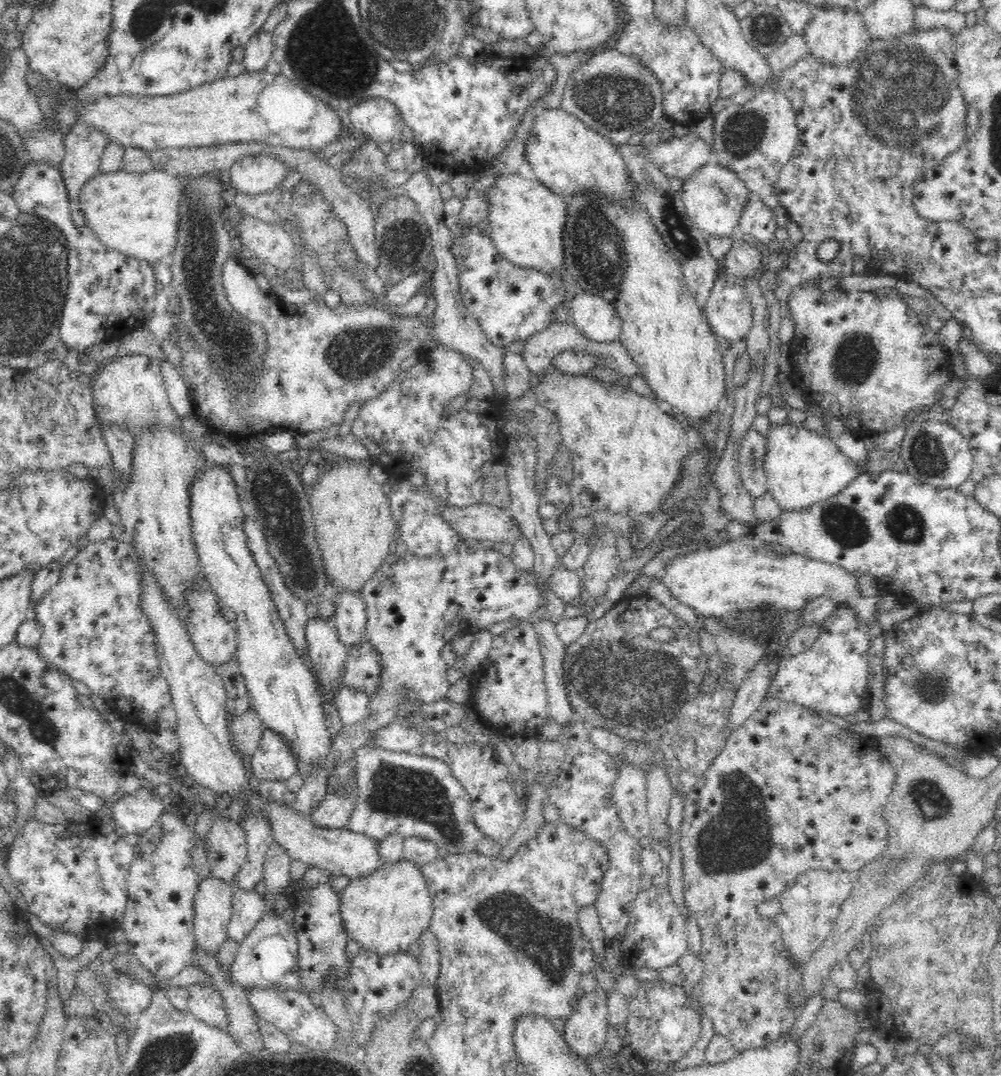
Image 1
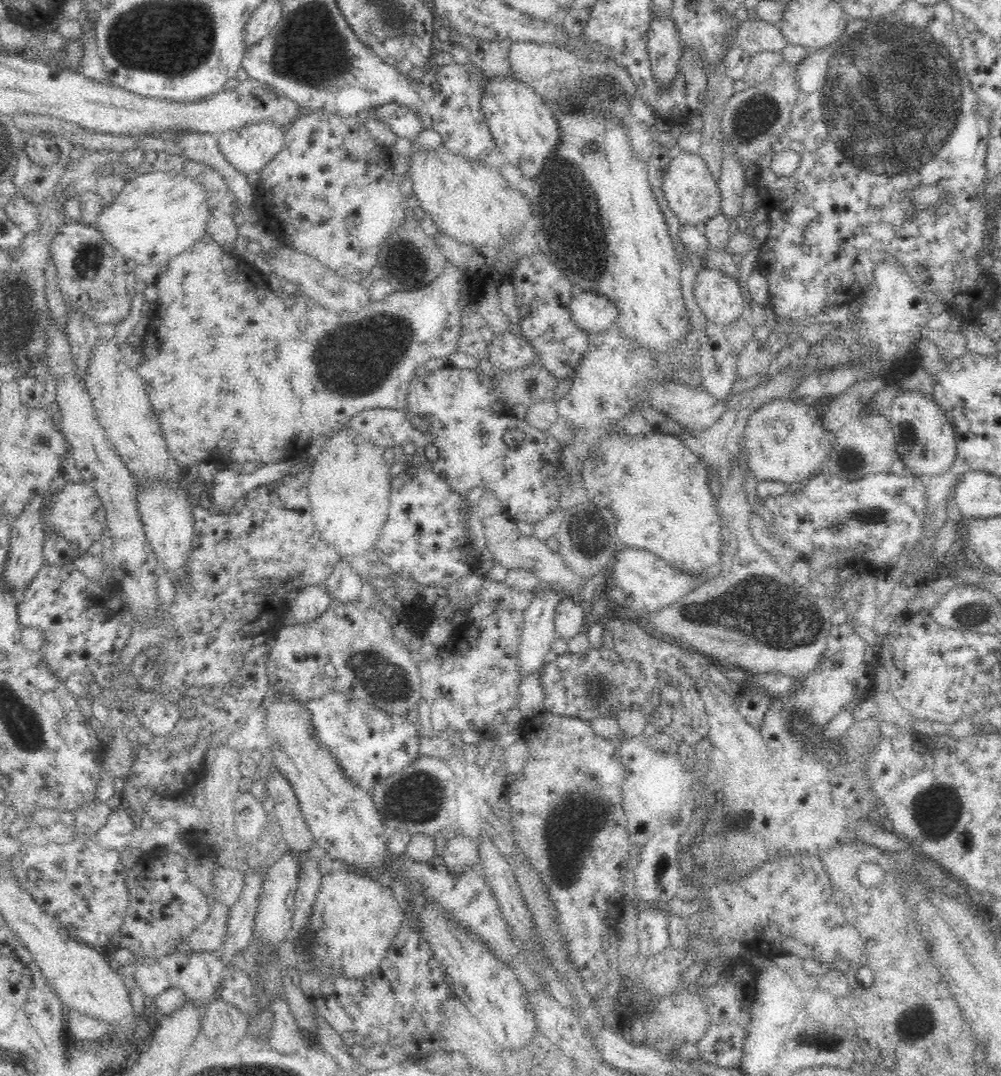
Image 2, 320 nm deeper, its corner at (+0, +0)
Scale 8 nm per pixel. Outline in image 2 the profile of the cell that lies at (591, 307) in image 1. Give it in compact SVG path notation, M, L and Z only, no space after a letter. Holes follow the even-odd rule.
M575 291L569 311L574 323L592 336L615 326L619 314L606 295L590 291Z

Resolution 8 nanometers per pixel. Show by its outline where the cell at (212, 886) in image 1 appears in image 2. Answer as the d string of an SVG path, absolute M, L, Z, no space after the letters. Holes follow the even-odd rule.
M216 952L170 953L157 961L168 972L171 987L180 988L187 996L187 1000L191 1000L195 1006L199 1004L207 1007L218 998L217 990L221 984L221 977L228 967Z

